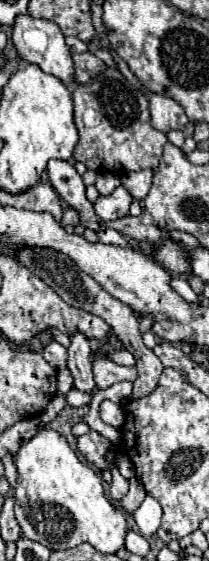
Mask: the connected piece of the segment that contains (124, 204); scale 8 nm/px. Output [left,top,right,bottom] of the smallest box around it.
[94,185,132,221]

